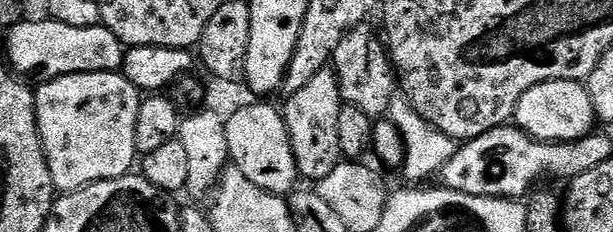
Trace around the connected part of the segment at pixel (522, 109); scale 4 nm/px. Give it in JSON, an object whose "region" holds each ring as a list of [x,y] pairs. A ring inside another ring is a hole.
{"region":[[[548,81],[539,83],[523,95],[517,104],[516,128],[534,137],[537,141],[577,141],[594,132],[597,110],[591,103],[588,88],[580,81]]]}

